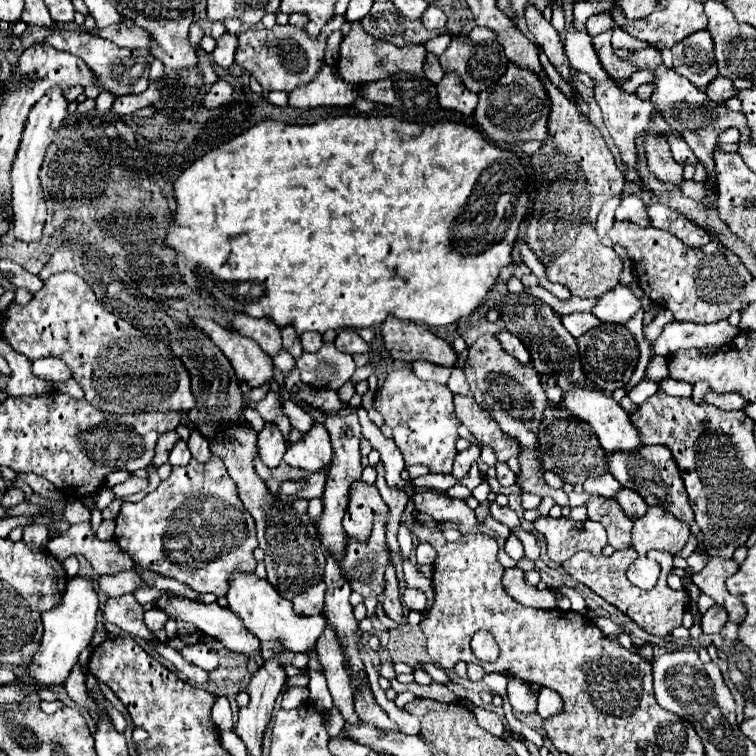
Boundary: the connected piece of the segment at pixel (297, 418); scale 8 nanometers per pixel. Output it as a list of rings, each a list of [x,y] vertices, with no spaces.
[[[284,399],[282,401],[282,409],[284,409],[284,415],[290,419],[290,423],[300,431],[300,433],[306,433],[310,429],[310,425],[314,423],[314,419],[294,401],[290,399]]]

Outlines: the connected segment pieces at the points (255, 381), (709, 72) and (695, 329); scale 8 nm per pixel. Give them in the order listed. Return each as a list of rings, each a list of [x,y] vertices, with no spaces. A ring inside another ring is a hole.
[[[196,317],[192,319],[192,323],[202,333],[208,333],[216,347],[228,357],[238,381],[248,381],[252,387],[260,387],[272,379],[272,359],[252,339],[242,337],[232,329],[226,329],[212,319]]]
[[[706,29],[688,35],[684,41],[672,47],[674,71],[690,79],[692,85],[704,89],[716,75],[716,57],[712,49],[712,37]]]
[[[672,321],[664,327],[660,337],[654,341],[654,353],[656,355],[672,355],[678,349],[690,349],[690,347],[706,347],[706,345],[724,345],[732,341],[736,335],[730,335],[730,323],[728,321],[716,321],[716,323],[678,323]]]

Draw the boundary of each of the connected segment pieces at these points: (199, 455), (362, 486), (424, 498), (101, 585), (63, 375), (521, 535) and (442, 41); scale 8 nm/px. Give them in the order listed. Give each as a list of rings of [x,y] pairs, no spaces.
[[[192,429],[190,431],[190,439],[188,439],[188,447],[192,451],[192,457],[198,461],[198,463],[206,463],[212,455],[210,455],[210,449],[208,449],[208,441],[206,437],[200,437],[198,429]]]
[[[354,481],[350,489],[350,501],[344,515],[344,531],[358,539],[366,541],[370,537],[372,521],[376,513],[386,513],[388,505],[380,497],[378,489],[374,485],[368,485],[364,481]]]
[[[426,491],[426,493],[412,495],[410,501],[414,503],[416,511],[424,511],[424,513],[436,517],[436,521],[440,521],[440,523],[452,521],[452,523],[460,525],[460,529],[472,529],[478,525],[474,511],[462,499],[438,495],[436,491]]]
[[[124,571],[116,575],[104,575],[98,577],[98,589],[106,593],[108,597],[120,597],[126,593],[132,593],[136,587],[142,587],[142,579],[136,571]]]
[[[44,357],[44,359],[32,361],[32,373],[50,383],[62,383],[72,377],[70,369],[56,357]]]
[[[520,527],[520,529],[512,529],[512,531],[514,531],[514,533],[518,535],[518,539],[522,541],[524,551],[526,551],[526,557],[528,557],[528,559],[532,559],[532,561],[536,561],[536,559],[540,557],[540,545],[538,545],[536,537],[534,537],[532,533],[524,531],[522,527]]]
[[[442,33],[442,35],[432,37],[432,39],[426,43],[426,49],[438,57],[438,55],[442,55],[442,53],[444,53],[444,49],[448,47],[448,43],[450,43],[450,35]]]

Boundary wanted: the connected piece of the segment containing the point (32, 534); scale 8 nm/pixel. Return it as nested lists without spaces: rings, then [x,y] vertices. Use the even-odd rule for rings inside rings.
[[[32,523],[32,525],[26,525],[24,527],[24,537],[22,541],[32,547],[32,549],[44,549],[50,541],[50,535],[48,535],[48,527],[46,525],[40,525],[40,523]]]

